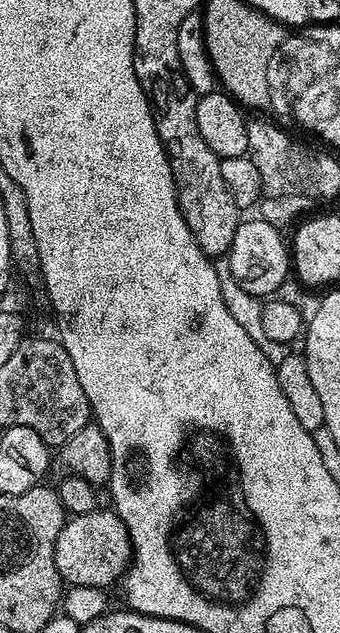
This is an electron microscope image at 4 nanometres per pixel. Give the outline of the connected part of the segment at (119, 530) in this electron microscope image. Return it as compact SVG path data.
M103 510L73 515L64 522L55 546L55 568L59 570L64 584L110 589L122 580L131 566L131 538L125 525L114 510Z

